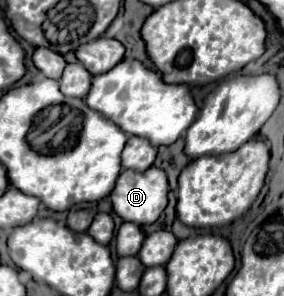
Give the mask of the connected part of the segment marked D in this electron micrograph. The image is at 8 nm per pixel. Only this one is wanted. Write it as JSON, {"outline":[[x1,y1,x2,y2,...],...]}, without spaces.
{"outline":[[151,166,143,174,123,170,121,176,117,178,117,184,109,198,111,198,113,210,117,212,117,216,121,216,123,222,133,222,133,224,145,226,145,224,155,224,159,220,159,216,163,214,163,210,167,206,167,194,169,194,169,184,167,184,165,172,161,168]]}

